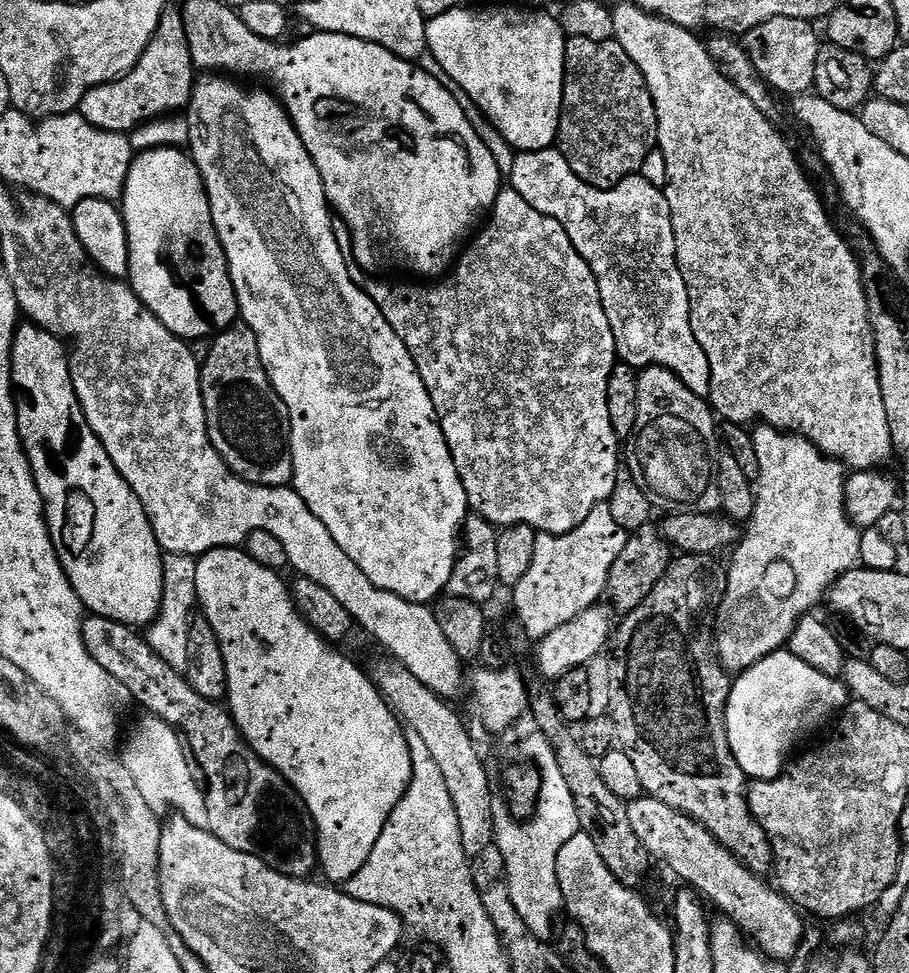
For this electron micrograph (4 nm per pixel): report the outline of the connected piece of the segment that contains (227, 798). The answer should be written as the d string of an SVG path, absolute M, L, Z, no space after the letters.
M89 615L82 626L82 638L86 642L86 650L90 650L90 658L94 658L94 662L98 662L98 666L102 666L106 674L114 674L114 678L118 678L118 682L122 682L126 690L131 692L133 701L144 707L145 713L162 718L180 735L180 742L188 754L197 781L204 790L208 831L222 842L226 842L226 846L242 854L250 854L282 874L297 878L311 877L311 872L315 873L318 868L314 818L291 782L282 774L278 774L278 770L271 768L245 742L244 735L236 727L232 713L227 707L221 706L217 701L202 698L202 694L198 694L198 690L190 686L187 675L174 670L174 666L163 660L149 646L147 639L128 624L105 616Z

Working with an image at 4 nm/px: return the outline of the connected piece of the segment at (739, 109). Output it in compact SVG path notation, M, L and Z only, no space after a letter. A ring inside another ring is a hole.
M635 3L615 5L614 39L630 54L634 66L642 70L642 78L652 95L656 111L656 139L658 149L665 156L667 184L662 189L670 206L670 218L676 239L676 261L690 298L690 322L698 346L706 350L710 362L710 404L717 417L727 423L752 426L760 419L761 425L802 436L816 449L833 460L839 460L848 470L876 470L888 459L893 459L890 422L886 422L886 406L882 403L882 386L878 382L878 362L872 323L868 321L868 295L864 289L864 273L859 255L840 237L832 225L814 185L808 181L796 152L784 141L784 136L772 125L773 121L738 86L734 86L720 73L720 68L710 58L705 41L695 32L674 26L657 16L646 14Z

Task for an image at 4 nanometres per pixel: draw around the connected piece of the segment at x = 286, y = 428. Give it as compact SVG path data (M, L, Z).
M237 322L211 341L208 357L203 357L200 366L200 389L206 410L208 437L226 462L226 466L247 484L260 484L263 488L283 488L292 482L292 449L290 447L290 418L282 398L272 388L270 378L262 366L258 354L258 338L248 325Z

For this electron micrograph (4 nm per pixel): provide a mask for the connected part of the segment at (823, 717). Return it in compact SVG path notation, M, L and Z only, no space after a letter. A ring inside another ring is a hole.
M787 650L775 652L732 681L726 710L730 750L749 781L778 778L795 748L823 724L831 725L849 703L850 693L843 679L806 666L802 658Z

